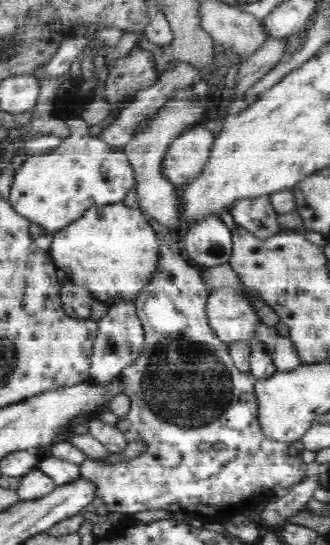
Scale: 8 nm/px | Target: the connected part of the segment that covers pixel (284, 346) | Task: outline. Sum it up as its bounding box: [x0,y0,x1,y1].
[253,323,300,372]

